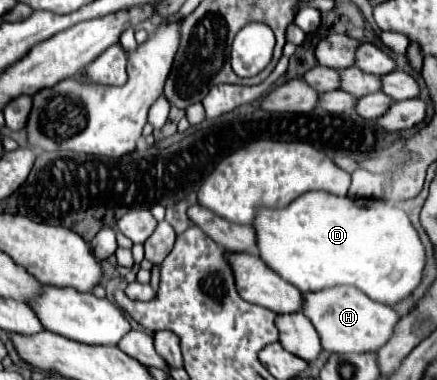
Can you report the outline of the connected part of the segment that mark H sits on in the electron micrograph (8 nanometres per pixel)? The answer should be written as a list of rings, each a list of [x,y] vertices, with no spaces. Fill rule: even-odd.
[[[327,288],[321,292],[305,294],[303,312],[321,336],[321,346],[335,354],[365,354],[383,348],[395,332],[401,316],[387,304],[375,302],[357,288]]]

